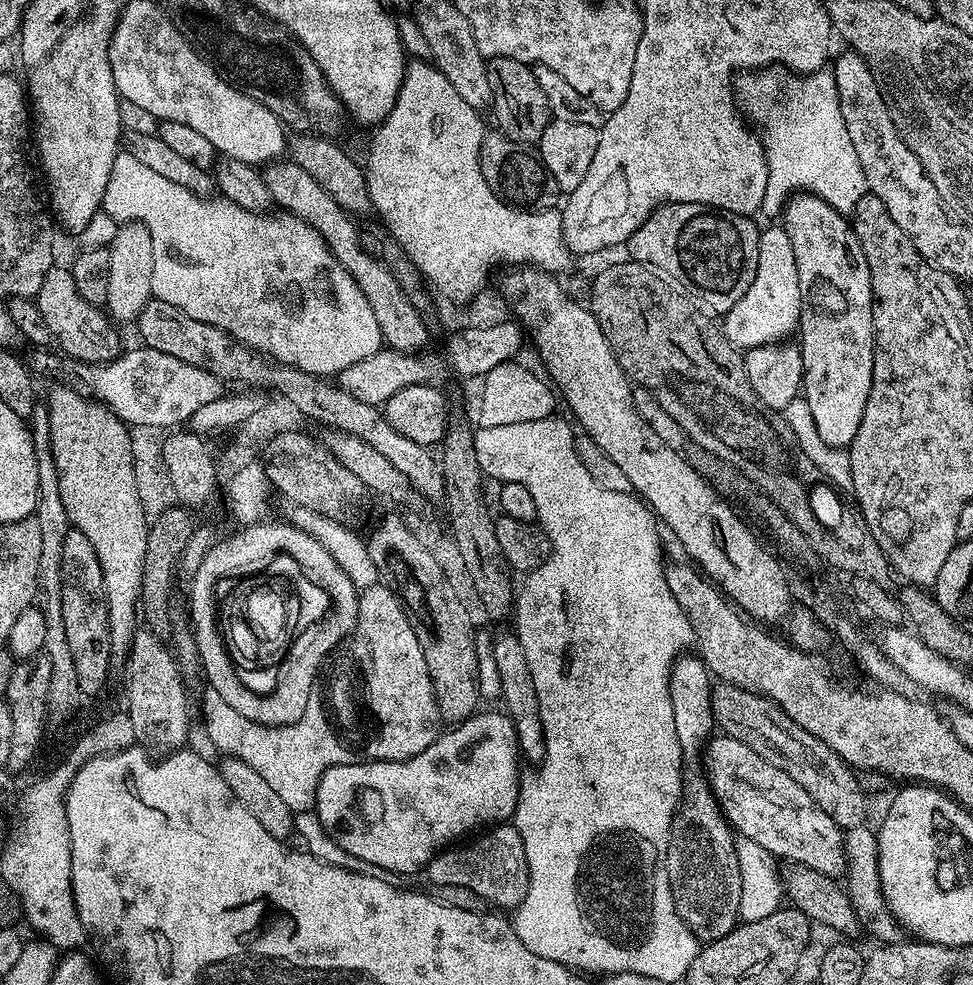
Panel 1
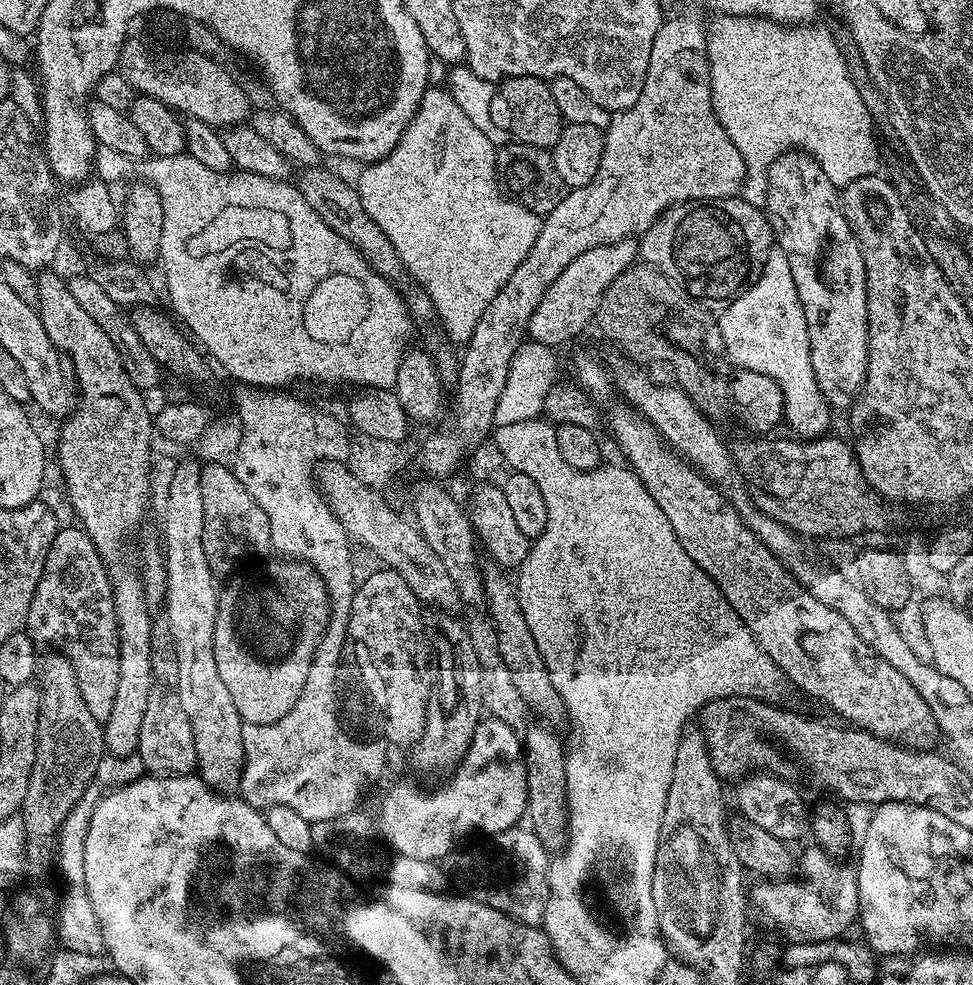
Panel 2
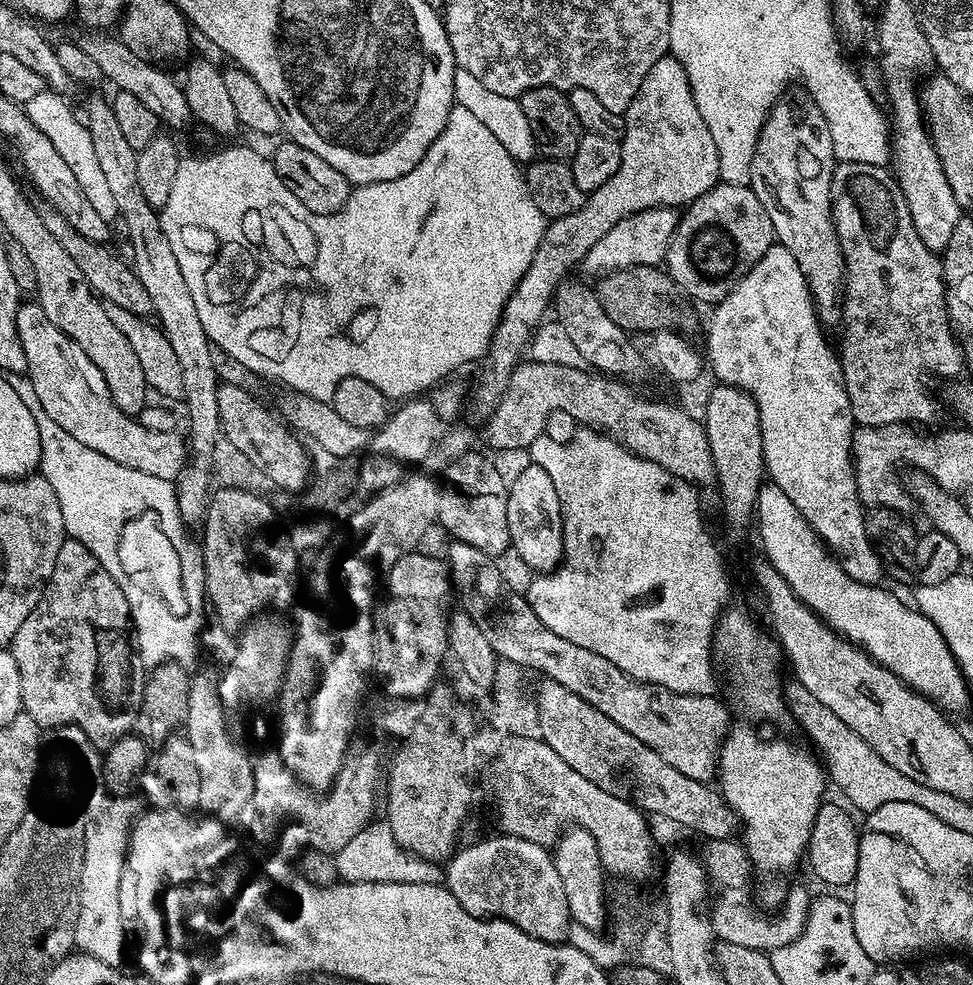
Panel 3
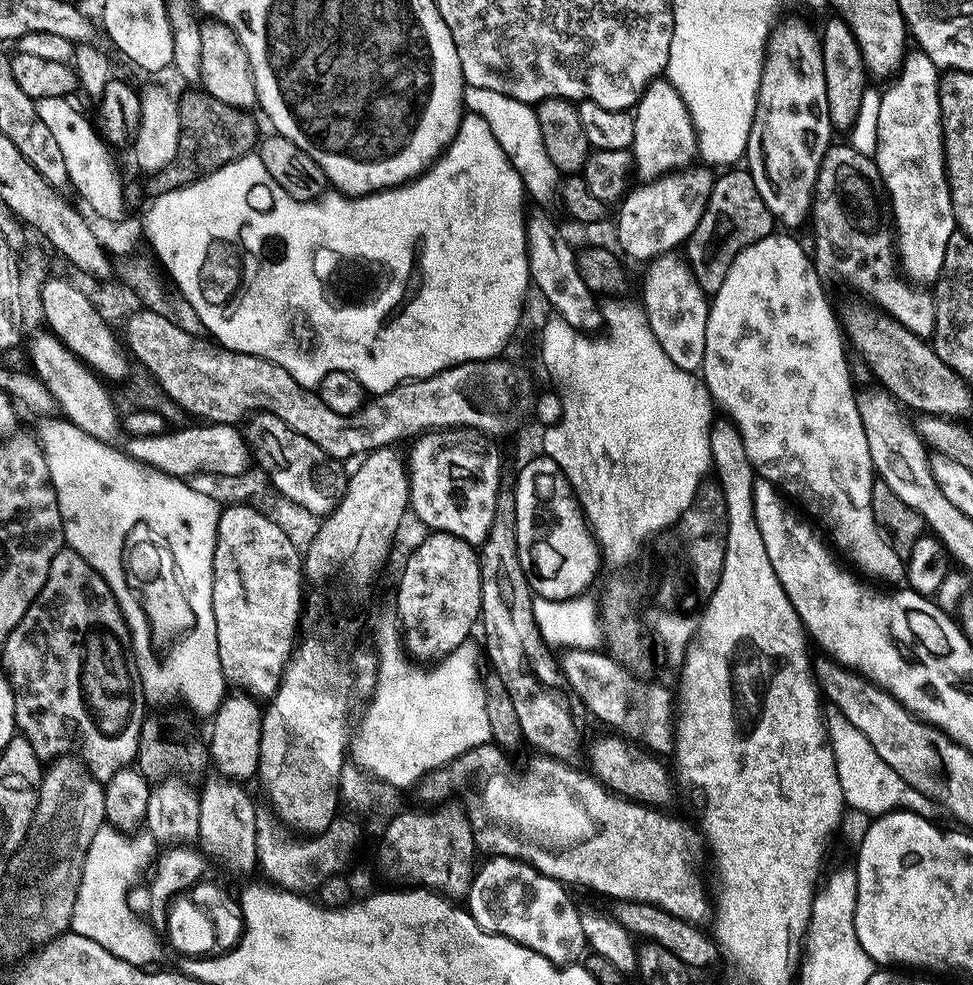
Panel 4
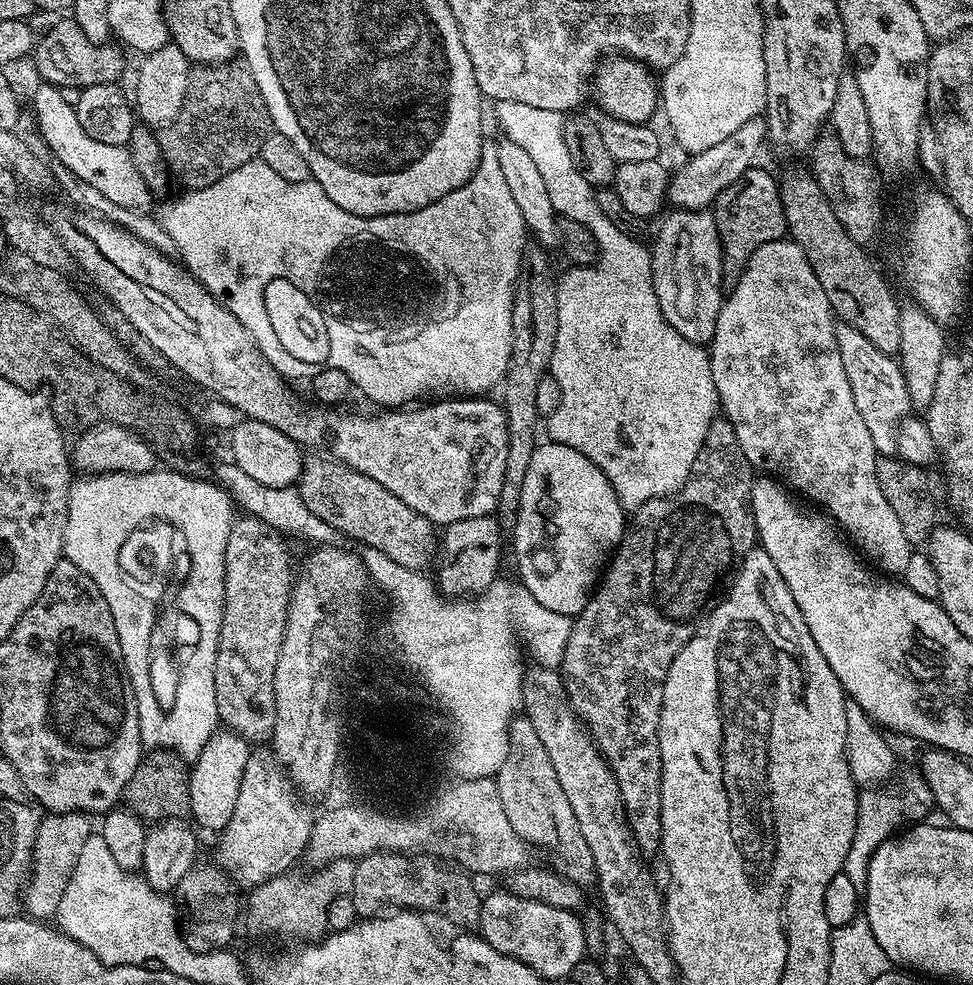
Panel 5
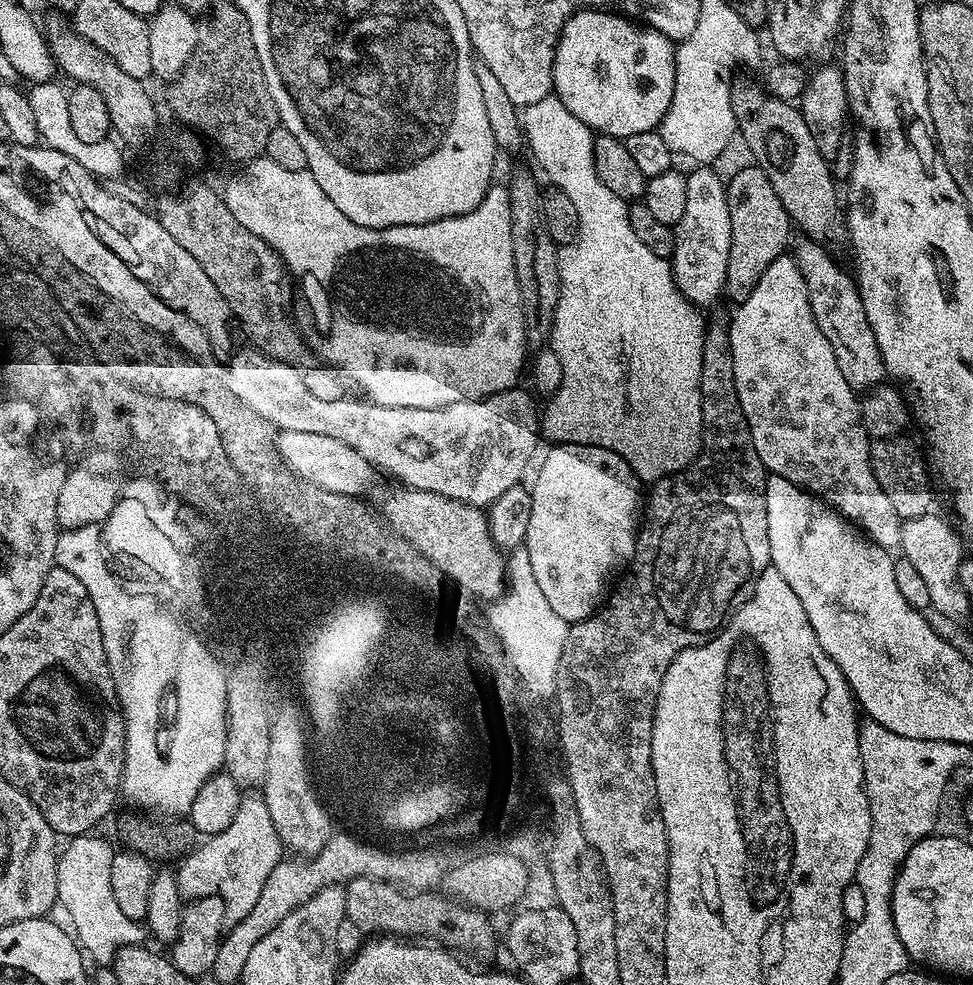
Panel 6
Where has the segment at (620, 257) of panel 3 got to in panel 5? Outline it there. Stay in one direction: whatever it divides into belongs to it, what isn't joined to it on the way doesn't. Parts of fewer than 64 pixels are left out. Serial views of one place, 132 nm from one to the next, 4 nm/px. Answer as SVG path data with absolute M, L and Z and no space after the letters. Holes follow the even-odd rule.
M763 115L755 116L746 126L740 126L726 138L726 142L718 142L718 146L710 146L710 150L702 150L689 155L688 161L681 169L671 173L668 181L667 203L673 209L684 209L688 212L708 210L715 205L716 199L742 174L746 174L748 168L757 163L756 155L760 147L766 144L768 125Z

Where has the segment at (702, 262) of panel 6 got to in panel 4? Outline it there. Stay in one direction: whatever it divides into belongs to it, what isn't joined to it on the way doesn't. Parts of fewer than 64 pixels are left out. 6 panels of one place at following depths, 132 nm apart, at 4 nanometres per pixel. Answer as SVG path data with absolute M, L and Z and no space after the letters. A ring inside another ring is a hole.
M664 253L649 263L642 303L654 336L663 352L679 369L695 373L704 365L709 297L696 278L695 269L679 253Z

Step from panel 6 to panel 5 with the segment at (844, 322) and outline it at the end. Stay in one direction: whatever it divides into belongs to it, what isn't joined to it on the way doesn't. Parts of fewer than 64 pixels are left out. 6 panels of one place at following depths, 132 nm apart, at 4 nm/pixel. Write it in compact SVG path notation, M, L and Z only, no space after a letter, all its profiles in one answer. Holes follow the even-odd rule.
M845 323L836 329L836 352L846 370L850 394L854 394L854 406L858 406L866 430L870 430L870 439L874 441L877 453L881 457L891 457L896 450L896 432L913 411L899 363L891 355L878 350L874 342L866 342L858 330Z

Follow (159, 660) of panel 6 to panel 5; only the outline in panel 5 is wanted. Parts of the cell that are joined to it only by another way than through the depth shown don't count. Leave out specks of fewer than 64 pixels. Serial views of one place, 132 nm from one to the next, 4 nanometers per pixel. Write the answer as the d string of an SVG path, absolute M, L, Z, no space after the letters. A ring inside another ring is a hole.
M97 472L73 479L68 490L68 521L64 535L63 559L74 562L82 574L94 581L94 586L102 590L102 598L106 598L106 606L110 606L110 614L114 614L114 630L118 630L118 646L122 646L124 671L134 674L136 680L132 683L132 693L138 706L138 726L140 727L140 743L145 749L155 750L167 748L168 751L184 757L192 762L206 746L206 742L218 731L220 715L218 702L214 698L214 670L216 666L216 651L220 641L220 627L224 613L224 591L226 590L226 568L220 568L220 558L206 560L206 564L194 564L192 577L192 592L184 596L184 612L192 612L196 620L200 620L200 644L192 648L192 652L184 652L184 660L180 660L180 676L176 676L176 688L172 692L160 692L156 684L152 684L152 676L148 676L148 632L152 632L152 608L144 604L144 600L136 600L136 594L131 592L122 578L118 554L125 541L126 530L134 530L136 525L136 474L133 472Z

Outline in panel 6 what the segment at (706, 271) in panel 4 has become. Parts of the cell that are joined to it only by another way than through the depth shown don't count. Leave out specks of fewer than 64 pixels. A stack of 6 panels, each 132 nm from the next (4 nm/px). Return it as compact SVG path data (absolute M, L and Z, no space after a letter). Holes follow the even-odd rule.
M759 166L740 168L727 181L730 208L730 250L726 266L723 291L732 302L750 298L750 290L758 286L758 278L766 274L766 266L785 255L788 235L794 232L794 225L788 219L786 206L778 198L770 178L766 178Z

